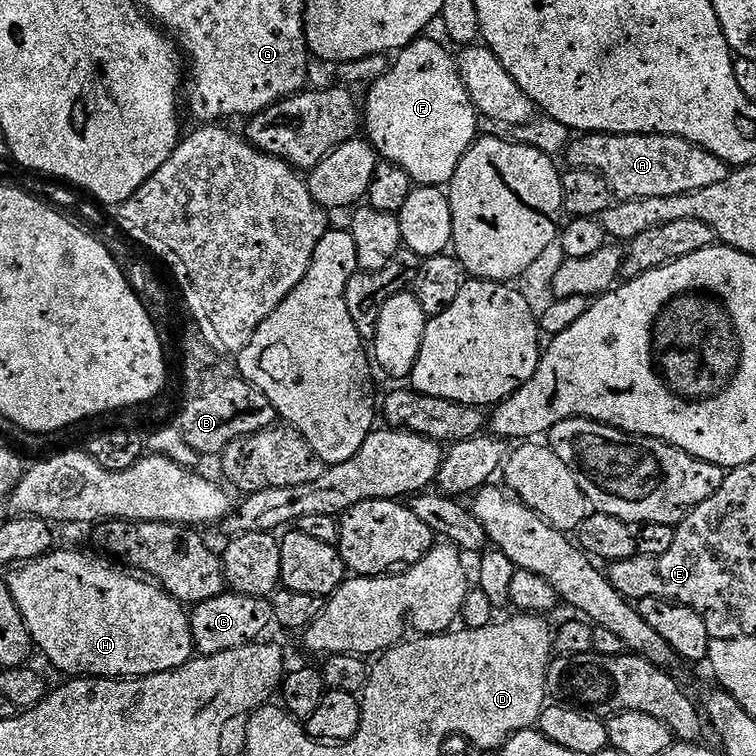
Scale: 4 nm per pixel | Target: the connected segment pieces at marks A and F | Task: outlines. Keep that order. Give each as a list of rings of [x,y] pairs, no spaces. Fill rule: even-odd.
[[[580,134],[566,149],[567,167],[581,172],[599,172],[617,201],[681,196],[700,190],[688,176],[692,144],[677,136],[610,136]]]
[[[417,38],[407,48],[401,48],[391,61],[387,74],[375,80],[367,89],[368,97],[364,100],[364,128],[368,131],[368,143],[375,149],[381,161],[399,166],[417,185],[446,186],[454,178],[458,162],[462,162],[464,155],[478,139],[478,113],[458,74],[453,53],[448,53],[436,40],[424,39]]]

